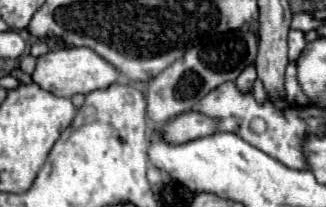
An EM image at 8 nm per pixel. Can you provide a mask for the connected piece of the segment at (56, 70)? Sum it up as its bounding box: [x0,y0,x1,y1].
[32,47,120,97]

